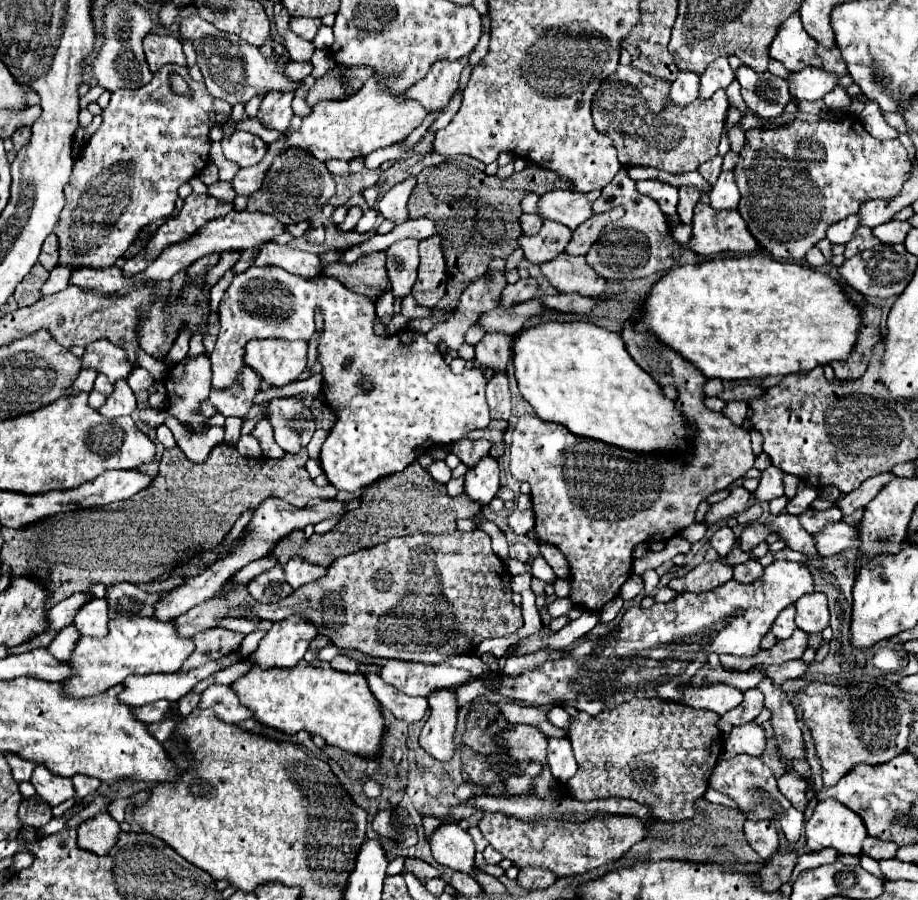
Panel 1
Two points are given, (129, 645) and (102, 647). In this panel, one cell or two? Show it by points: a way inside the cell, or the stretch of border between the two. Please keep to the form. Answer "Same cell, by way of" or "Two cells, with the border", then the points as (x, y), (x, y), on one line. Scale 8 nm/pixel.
Same cell, by way of (112, 657)

